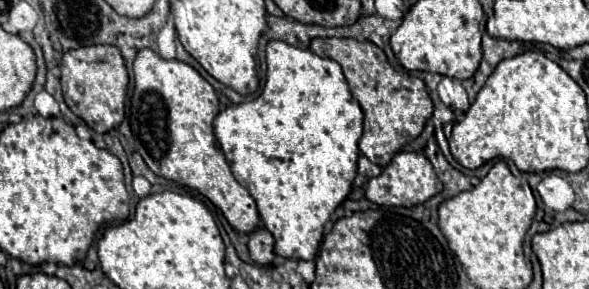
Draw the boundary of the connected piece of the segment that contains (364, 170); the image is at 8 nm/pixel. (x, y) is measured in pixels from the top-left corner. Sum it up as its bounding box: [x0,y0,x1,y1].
[354,156,382,186]

